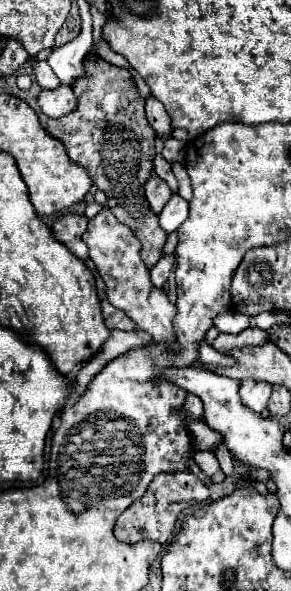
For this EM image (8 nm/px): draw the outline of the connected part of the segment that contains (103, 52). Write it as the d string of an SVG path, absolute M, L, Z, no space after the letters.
M101 38L97 47L98 47L97 55L102 59L104 59L105 61L113 65L116 65L118 67L122 67L126 69L131 68L129 62L122 55L119 55L111 51L109 45L105 43L105 40L103 38Z

